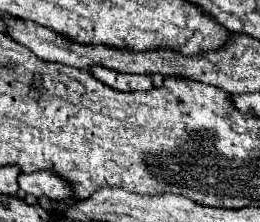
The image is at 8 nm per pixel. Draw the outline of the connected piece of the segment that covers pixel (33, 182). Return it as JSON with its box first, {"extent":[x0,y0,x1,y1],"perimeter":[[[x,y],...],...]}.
{"extent":[18,170,74,202],"perimeter":[[[40,170],[40,172],[32,172],[32,174],[20,174],[18,184],[20,184],[20,188],[26,194],[32,194],[36,198],[48,196],[52,202],[74,198],[74,192],[72,192],[68,180],[64,180],[62,176],[58,176],[52,170]]]}

